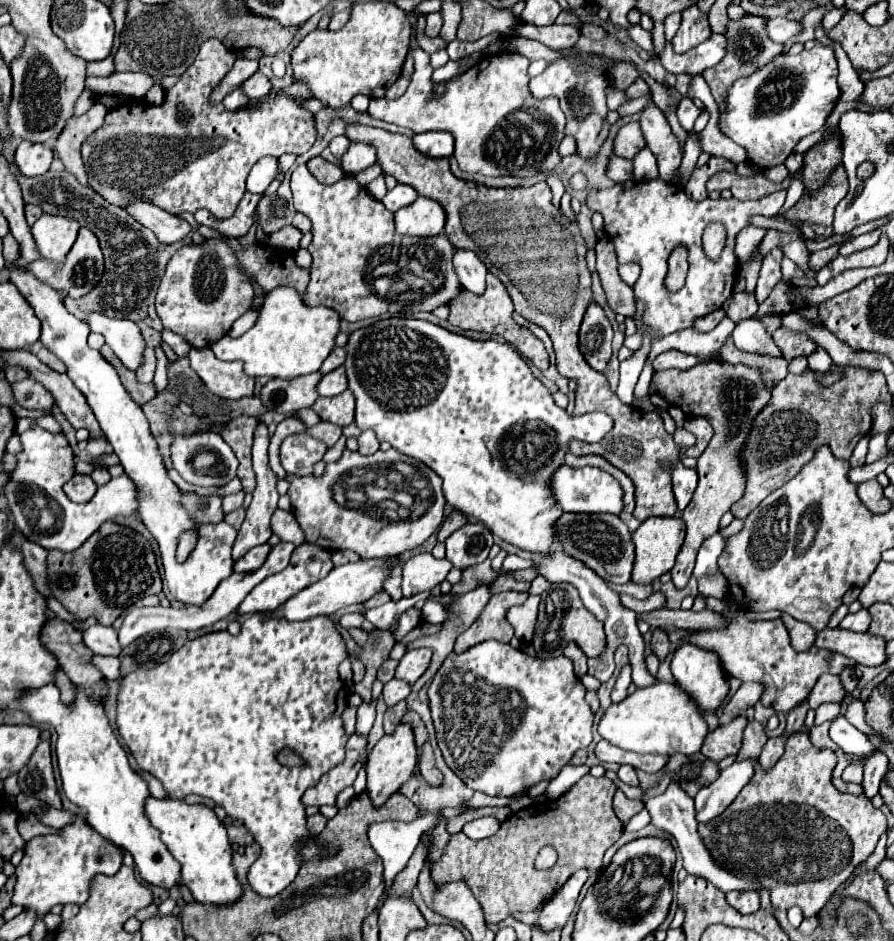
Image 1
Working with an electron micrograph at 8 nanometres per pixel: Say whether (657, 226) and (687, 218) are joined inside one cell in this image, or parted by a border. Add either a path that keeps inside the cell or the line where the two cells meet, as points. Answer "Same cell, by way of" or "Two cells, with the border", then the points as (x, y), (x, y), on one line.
Same cell, by way of (672, 222)

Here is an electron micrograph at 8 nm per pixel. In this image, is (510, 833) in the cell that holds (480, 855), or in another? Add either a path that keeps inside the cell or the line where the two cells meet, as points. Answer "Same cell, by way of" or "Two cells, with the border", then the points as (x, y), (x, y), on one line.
Same cell, by way of (479, 852), (506, 843)

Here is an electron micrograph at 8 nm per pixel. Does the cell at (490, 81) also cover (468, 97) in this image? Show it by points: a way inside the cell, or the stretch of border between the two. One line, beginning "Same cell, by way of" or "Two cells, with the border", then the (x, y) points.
Same cell, by way of (481, 89)

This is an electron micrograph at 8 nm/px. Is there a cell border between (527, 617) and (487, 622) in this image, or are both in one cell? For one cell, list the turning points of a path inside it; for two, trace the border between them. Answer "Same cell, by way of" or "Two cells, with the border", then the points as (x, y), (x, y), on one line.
Two cells, with the border (514, 636), (514, 628), (506, 617), (507, 612), (514, 606), (523, 605), (523, 602), (528, 600), (528, 595)

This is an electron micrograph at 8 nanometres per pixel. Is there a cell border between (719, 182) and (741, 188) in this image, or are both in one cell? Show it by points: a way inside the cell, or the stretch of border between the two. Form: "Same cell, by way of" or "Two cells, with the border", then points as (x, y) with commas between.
Same cell, by way of (739, 184)

